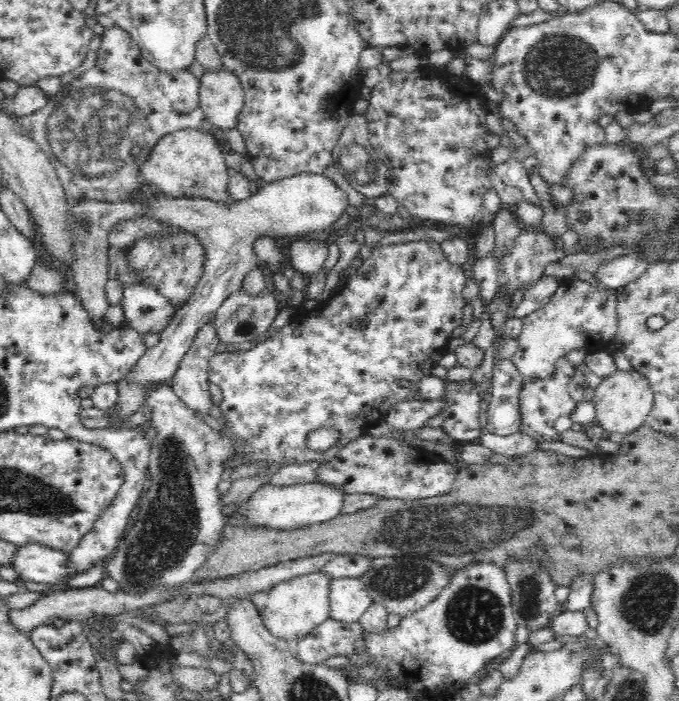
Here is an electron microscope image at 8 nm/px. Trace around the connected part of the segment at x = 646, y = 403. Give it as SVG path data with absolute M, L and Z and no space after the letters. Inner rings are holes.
M617 369L594 388L593 403L597 424L602 426L606 433L619 432L625 435L643 425L652 408L653 392L648 379L638 370Z

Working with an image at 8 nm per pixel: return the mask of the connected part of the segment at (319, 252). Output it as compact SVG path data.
M306 239L292 240L288 243L290 258L295 271L304 274L315 274L324 269L328 258L328 243L326 241Z

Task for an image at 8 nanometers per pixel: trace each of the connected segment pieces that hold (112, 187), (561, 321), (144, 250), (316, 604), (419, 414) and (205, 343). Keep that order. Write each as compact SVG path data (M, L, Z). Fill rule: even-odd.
M118 26L104 29L101 35L102 44L100 44L95 64L92 68L84 71L77 78L74 78L68 84L62 85L60 90L54 94L54 96L47 97L47 102L42 108L32 112L32 114L26 116L14 115L14 123L16 127L20 129L22 135L32 139L32 141L38 144L38 148L42 152L46 152L48 160L54 165L55 172L59 176L65 191L69 196L74 197L79 202L81 201L98 201L98 202L111 202L114 201L128 201L144 200L149 195L158 195L159 191L155 185L149 184L145 181L145 178L141 175L141 166L149 159L151 150L155 144L167 134L174 132L175 130L182 130L184 128L198 128L203 126L205 114L200 104L200 81L190 73L190 71L180 71L174 73L165 73L157 69L156 66L146 60L146 57L142 57L140 49L136 47L136 44L130 39L130 36L125 30Z
M565 279L560 284L552 300L541 310L530 314L523 319L523 329L518 339L518 347L511 357L518 371L525 379L536 377L548 377L553 372L556 358L565 356L572 350L585 350L587 353L596 351L608 351L608 348L615 347L615 340L618 328L617 299L619 294L616 289L599 289L588 282L576 279Z
M188 233L188 236L168 236L158 240L142 239L130 248L132 248L130 254L132 267L142 275L148 276L148 279L152 279L152 287L168 297L176 307L182 307L194 292L203 274L205 261L199 240Z
M316 571L273 586L266 595L265 608L261 612L264 627L272 636L288 641L290 644L310 634L321 622L330 619L328 582L330 579L324 573Z
M446 394L430 401L401 402L388 411L385 420L395 429L412 432L424 427L432 416L441 414L443 408L448 406L448 401Z
M214 320L207 321L204 326L200 326L200 330L196 332L190 348L186 350L178 369L176 370L174 379L170 382L171 390L180 400L183 400L192 410L197 411L203 417L208 418L212 415L214 409L210 404L210 380L208 368L210 358L216 354L216 348L220 344L221 338L218 334L218 329L214 324Z

